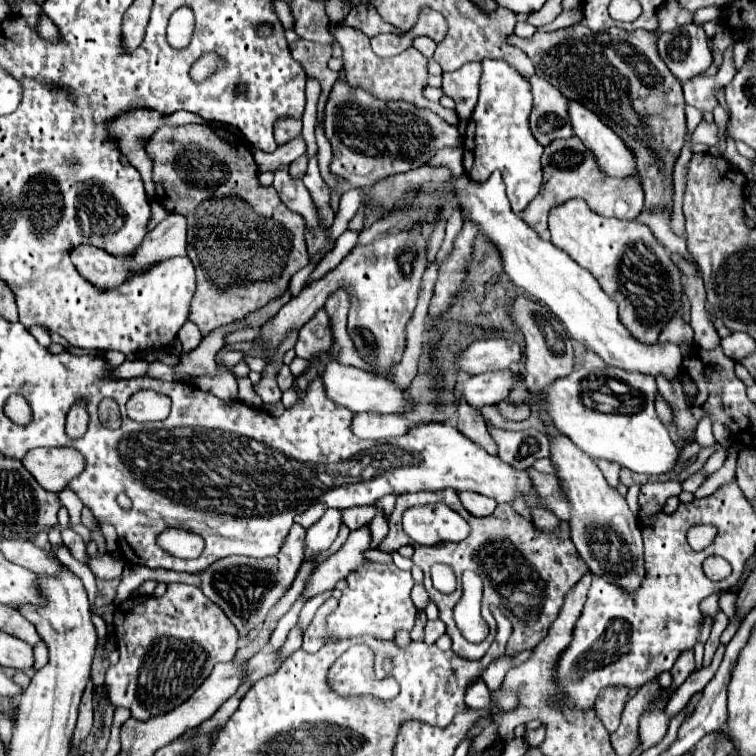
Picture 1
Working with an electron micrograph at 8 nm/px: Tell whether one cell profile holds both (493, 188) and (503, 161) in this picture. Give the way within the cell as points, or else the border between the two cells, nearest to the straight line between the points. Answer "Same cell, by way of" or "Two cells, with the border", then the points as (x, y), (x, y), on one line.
Two cells, with the border (469, 175), (473, 182), (483, 183), (486, 182), (486, 179), (490, 178), (490, 175), (495, 170), (498, 170), (506, 186), (506, 195), (512, 209)

